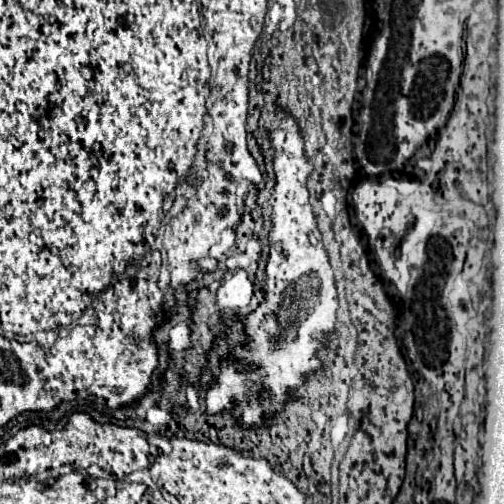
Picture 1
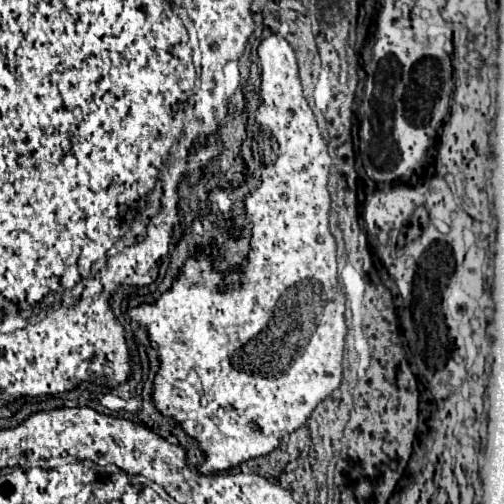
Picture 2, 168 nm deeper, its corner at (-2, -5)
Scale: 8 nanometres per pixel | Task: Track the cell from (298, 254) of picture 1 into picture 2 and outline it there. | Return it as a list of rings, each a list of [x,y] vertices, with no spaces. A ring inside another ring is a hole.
[[[269,35],[267,39],[261,41],[259,45],[259,63],[261,63],[261,85],[259,85],[259,97],[261,97],[261,107],[257,109],[255,123],[257,123],[257,135],[251,139],[251,151],[253,159],[259,163],[261,169],[261,181],[259,185],[245,197],[245,213],[247,219],[251,221],[251,241],[249,241],[249,253],[247,253],[247,267],[245,271],[217,271],[215,267],[215,255],[207,255],[205,249],[201,249],[199,257],[189,257],[185,265],[179,269],[177,279],[173,281],[171,289],[161,293],[161,297],[155,303],[141,303],[137,307],[129,307],[127,315],[147,331],[151,349],[157,351],[159,357],[159,371],[155,375],[155,389],[153,389],[153,405],[155,409],[177,421],[183,431],[193,437],[199,443],[199,449],[203,451],[203,463],[197,467],[201,473],[209,471],[225,471],[241,465],[243,461],[267,455],[279,447],[279,441],[283,433],[293,433],[313,413],[313,409],[323,401],[327,395],[331,395],[333,389],[341,385],[341,361],[343,361],[343,341],[345,341],[345,295],[337,283],[337,245],[335,239],[329,231],[329,209],[331,209],[331,199],[327,191],[327,177],[331,169],[331,157],[327,151],[327,143],[321,137],[317,119],[307,105],[297,73],[297,57],[293,47],[289,47],[289,41],[279,37],[279,35]]]

